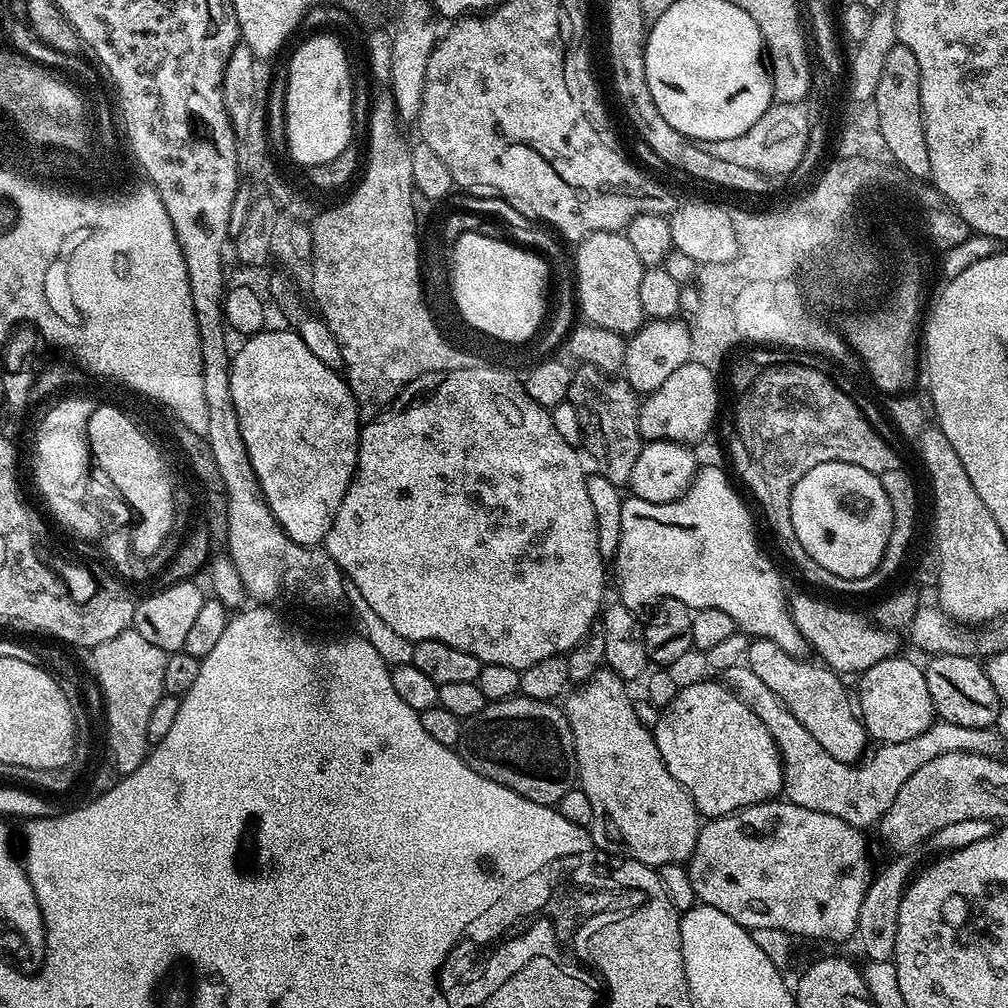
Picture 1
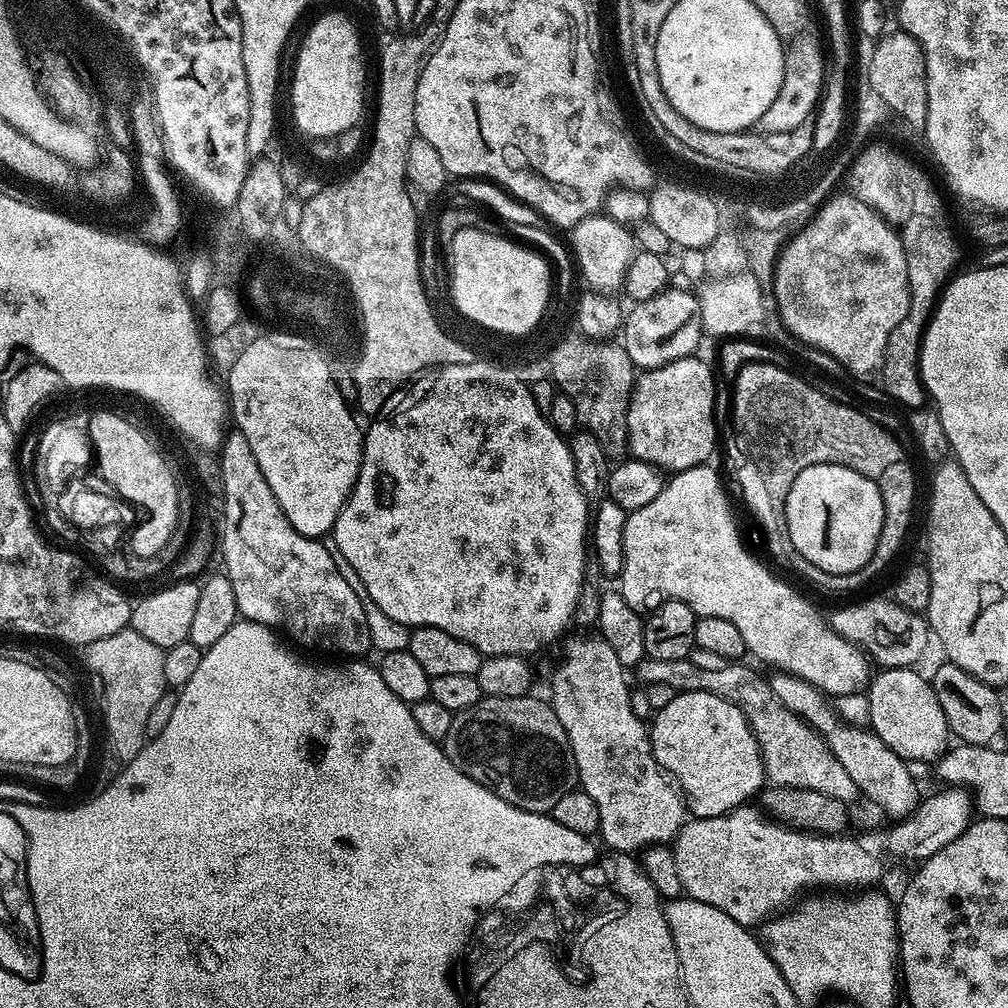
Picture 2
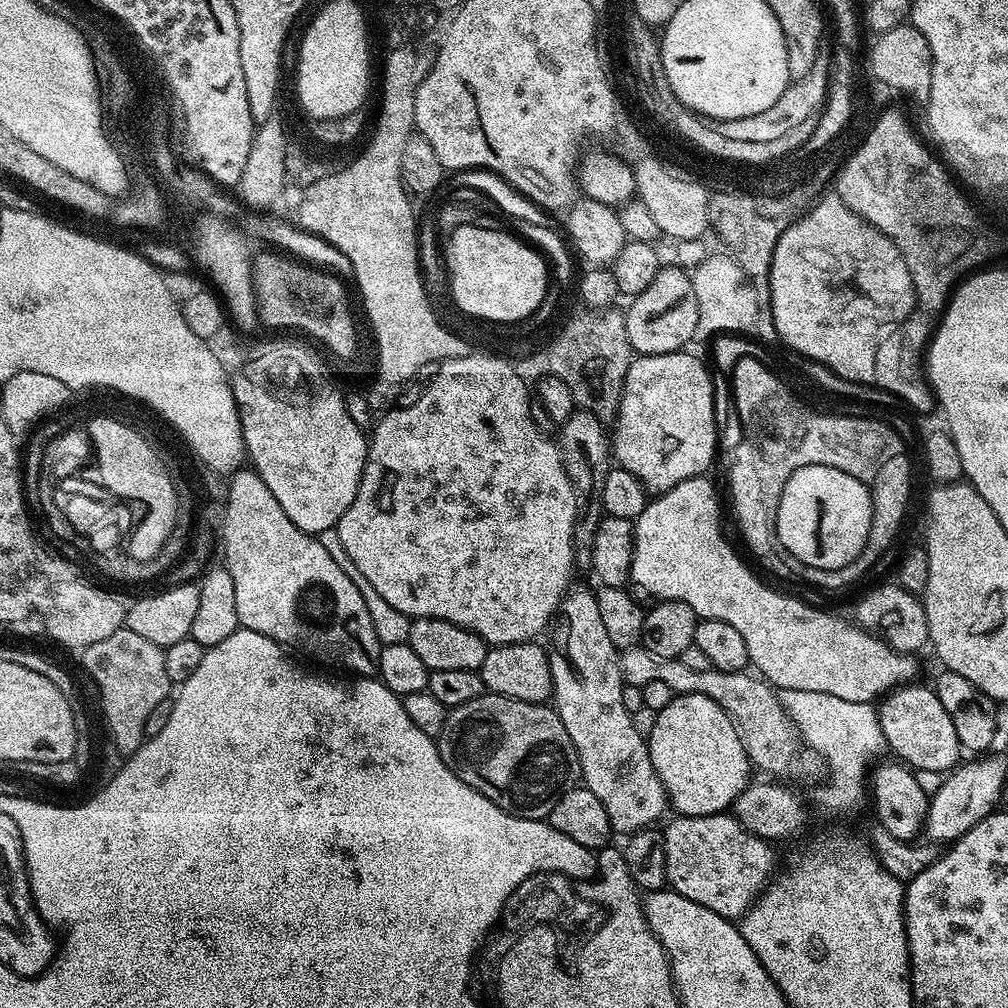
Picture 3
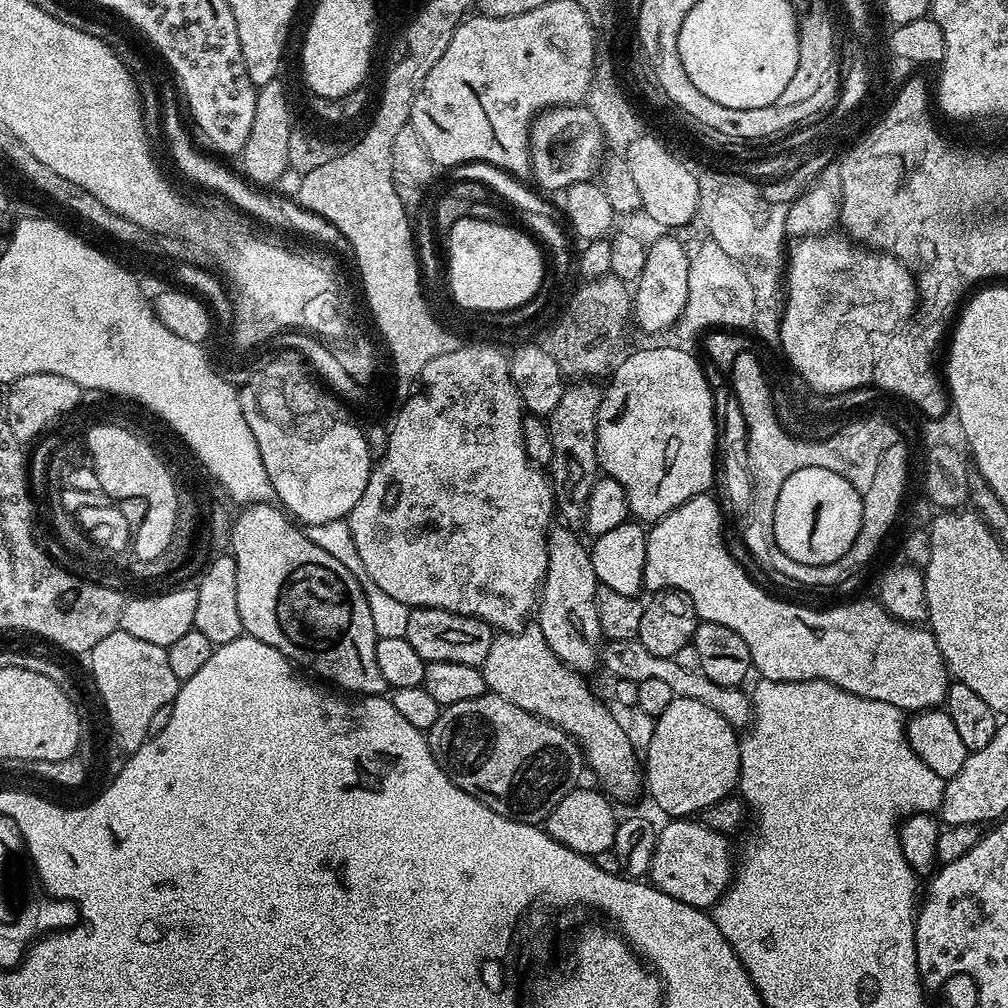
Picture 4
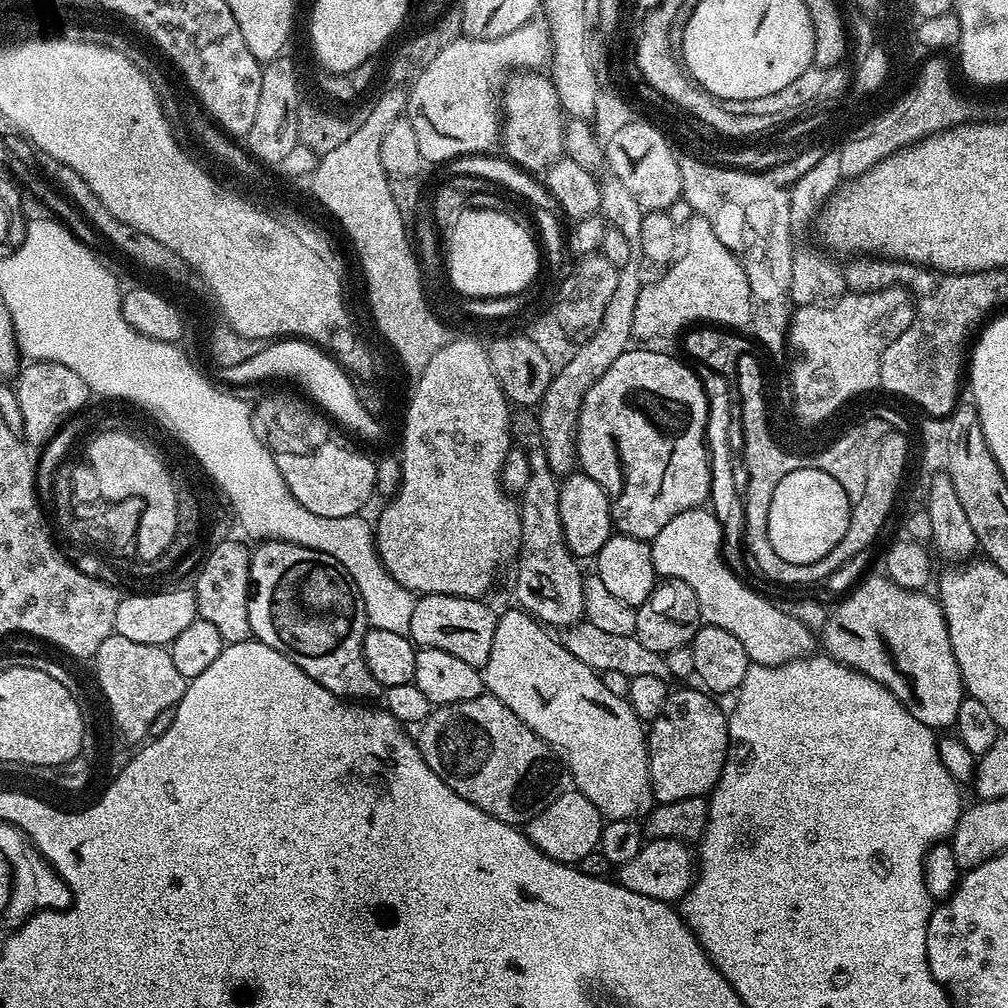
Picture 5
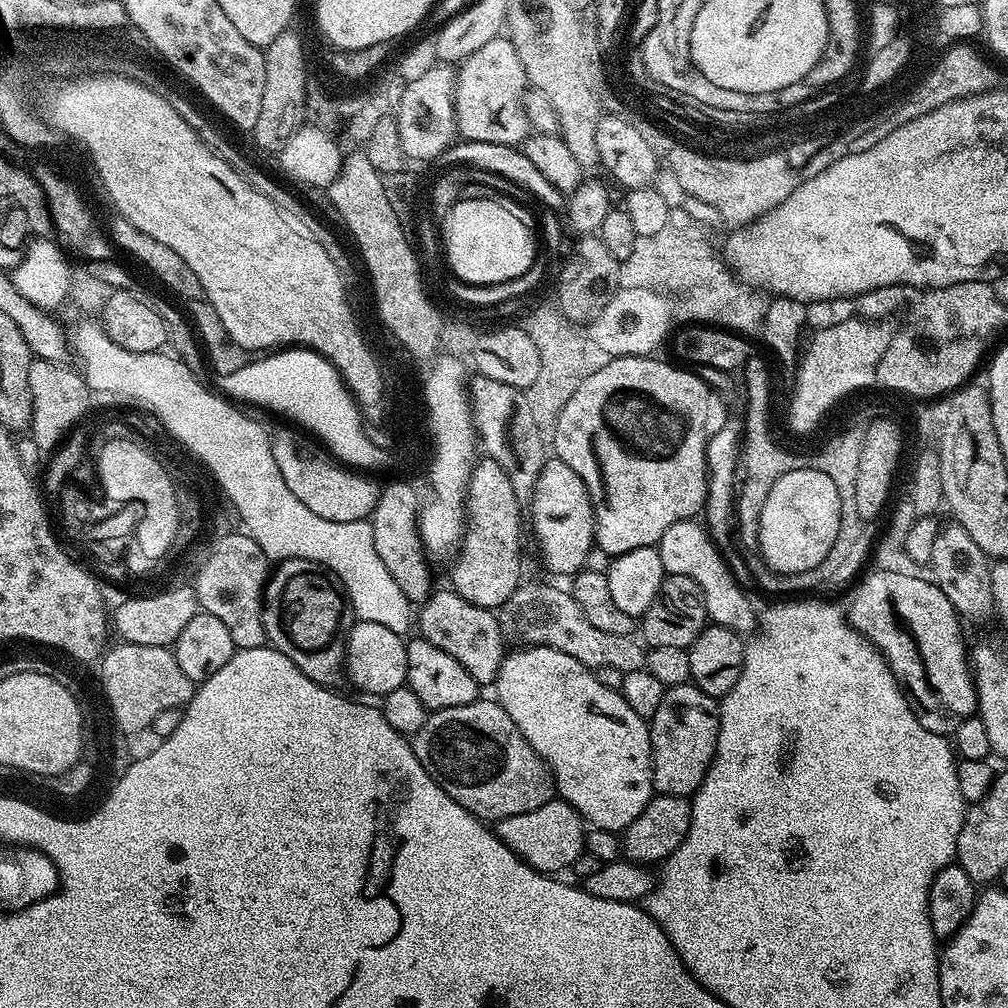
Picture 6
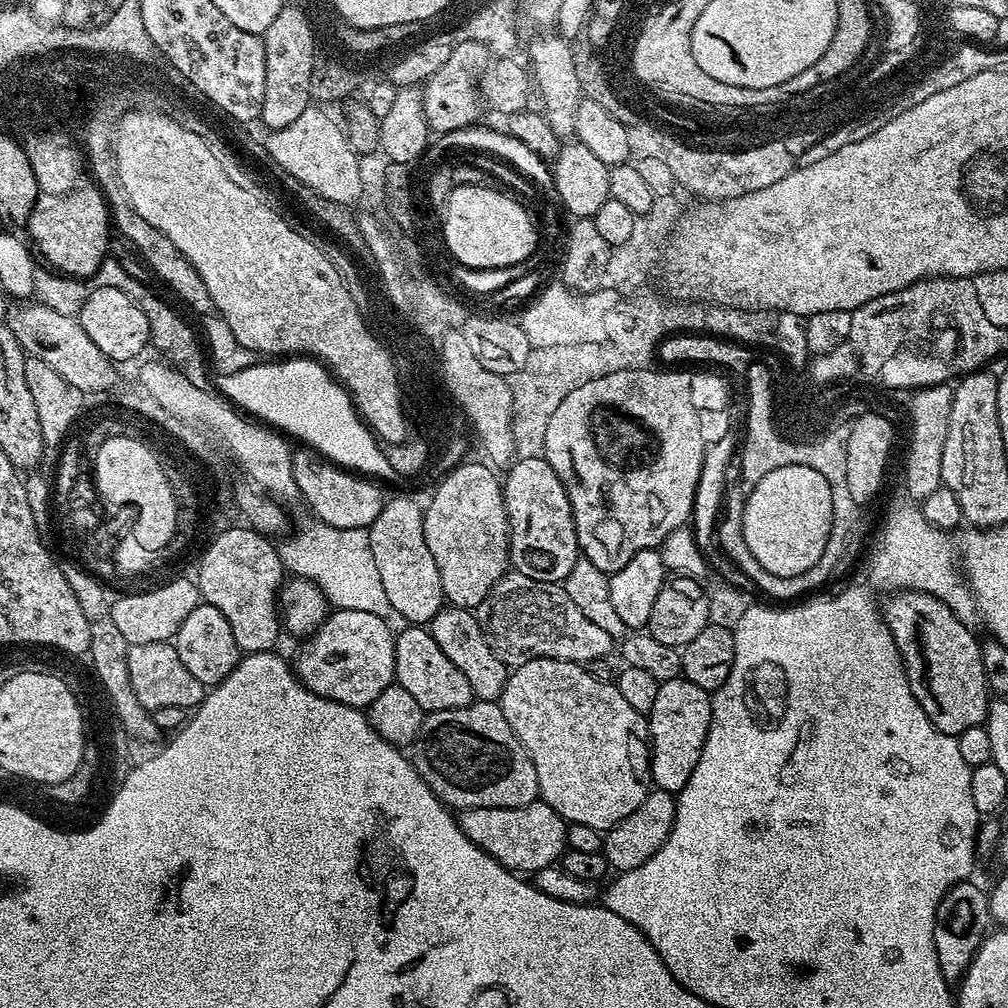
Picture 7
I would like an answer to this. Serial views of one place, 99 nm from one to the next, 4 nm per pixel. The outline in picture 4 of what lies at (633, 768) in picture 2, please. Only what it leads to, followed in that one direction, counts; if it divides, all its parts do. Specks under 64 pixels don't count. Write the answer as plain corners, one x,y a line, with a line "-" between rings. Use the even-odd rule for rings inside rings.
556,526
548,534
548,561
544,583
540,586
538,597
538,623
550,650
558,654
558,658
568,667
581,674
592,672
602,660
602,633
598,622
598,606
596,605
596,590
598,581
594,574
592,553
587,547
580,545
581,537
571,532
565,526

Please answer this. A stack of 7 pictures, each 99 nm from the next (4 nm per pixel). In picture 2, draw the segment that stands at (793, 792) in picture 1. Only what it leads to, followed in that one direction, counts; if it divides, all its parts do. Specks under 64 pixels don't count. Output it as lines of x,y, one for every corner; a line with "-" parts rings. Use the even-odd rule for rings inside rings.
645,658
638,665
639,672
645,685
666,682
666,686
674,686
677,693
709,692
710,694
718,694
734,706
738,706
744,717
748,719
752,733
756,735
764,763
764,775
769,785
778,788
817,791
827,798
838,799
847,806
852,804
852,799
857,799
858,793
853,780
850,779
850,774
846,774
846,770
842,770
842,762
838,762
838,758
834,758
832,751
825,746
823,737
817,735
800,717
783,708
772,693
772,687
768,685
767,679
763,675
760,677
754,669
747,668
744,662
730,662
722,670
702,670
700,667
694,666
691,658
687,660
650,660

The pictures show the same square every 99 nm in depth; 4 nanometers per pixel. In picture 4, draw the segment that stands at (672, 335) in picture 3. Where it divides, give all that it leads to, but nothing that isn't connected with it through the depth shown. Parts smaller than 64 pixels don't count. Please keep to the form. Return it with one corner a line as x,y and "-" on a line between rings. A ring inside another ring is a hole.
672,234
649,243
646,263
633,291
633,319
648,332
671,329
685,308
688,296
688,274
691,255

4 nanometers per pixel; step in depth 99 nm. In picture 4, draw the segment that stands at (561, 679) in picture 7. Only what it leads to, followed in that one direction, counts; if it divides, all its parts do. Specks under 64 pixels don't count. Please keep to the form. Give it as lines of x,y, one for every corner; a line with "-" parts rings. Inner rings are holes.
529,623
519,632
493,635
490,654
486,654
482,671
487,691
567,732
579,744
587,767
600,779
599,787
609,797
617,801
628,800
639,788
641,791
642,772
631,738
624,733
615,714
588,689
584,681
587,679
563,664
558,654
550,650
539,623

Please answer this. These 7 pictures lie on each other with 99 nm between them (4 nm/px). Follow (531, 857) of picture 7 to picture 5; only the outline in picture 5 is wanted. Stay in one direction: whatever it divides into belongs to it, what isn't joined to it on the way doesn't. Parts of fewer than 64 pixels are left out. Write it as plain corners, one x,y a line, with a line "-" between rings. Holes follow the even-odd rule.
566,790
561,796
554,798
554,802
550,802
550,806
542,810
542,814
528,820
526,835
530,843
538,846
538,850
542,850
542,854
546,854
551,860
576,866
586,854
599,849
605,823
598,806
594,806
594,802
586,798
586,794

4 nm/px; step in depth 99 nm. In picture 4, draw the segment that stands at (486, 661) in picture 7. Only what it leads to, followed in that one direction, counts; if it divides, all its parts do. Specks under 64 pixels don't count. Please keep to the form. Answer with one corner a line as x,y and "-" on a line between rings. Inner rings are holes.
413,608
408,613
410,622
406,626
404,640
414,646
418,658
434,662
458,662
462,666
480,668
490,654
494,630
486,622
466,614
454,614
450,610
437,608

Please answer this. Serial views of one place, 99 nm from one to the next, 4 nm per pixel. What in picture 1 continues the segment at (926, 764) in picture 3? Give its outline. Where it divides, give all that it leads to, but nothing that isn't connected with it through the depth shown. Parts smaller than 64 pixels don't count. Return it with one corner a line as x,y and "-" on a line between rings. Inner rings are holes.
897,654
870,666
859,677
860,700
858,696
858,715
868,729
868,735
880,744
897,744
910,738
918,738
934,722
934,709
930,690
926,690
926,678
923,667
912,660
903,660
903,655

